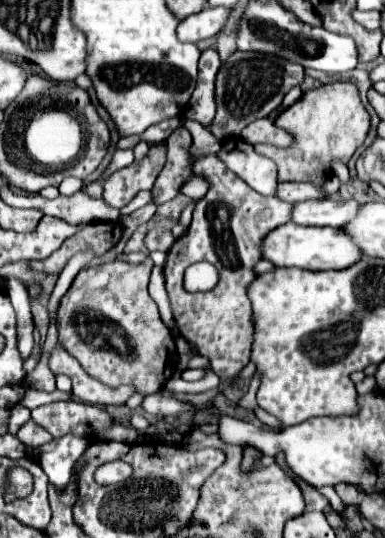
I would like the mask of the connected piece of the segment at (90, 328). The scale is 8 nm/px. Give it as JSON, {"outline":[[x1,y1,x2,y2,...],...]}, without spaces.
{"outline":[[148,257,140,264,128,264,115,260,108,264,84,269,74,277,58,309,58,341,70,355,74,355,80,361,82,369,90,377,110,387,134,385,142,395,160,391,166,385,166,381,172,377,178,363,174,337,170,335,170,329,160,319,158,305,148,293,148,279,153,265,153,261]]}

